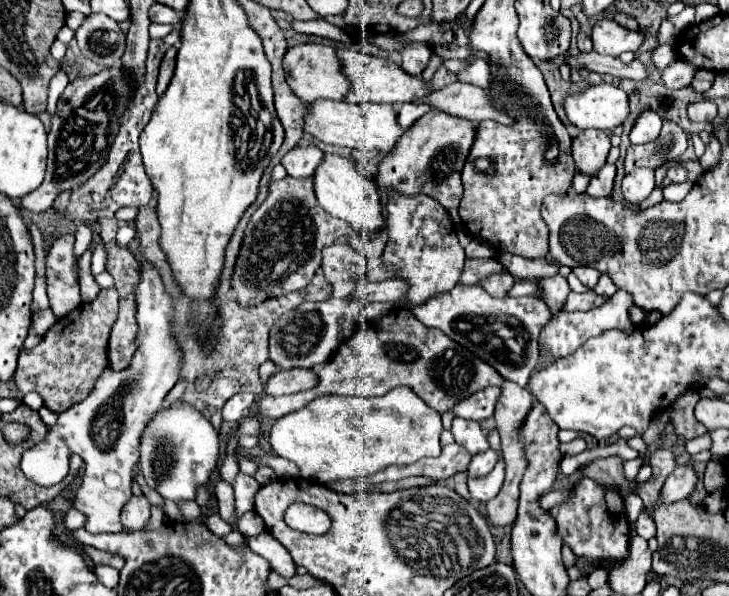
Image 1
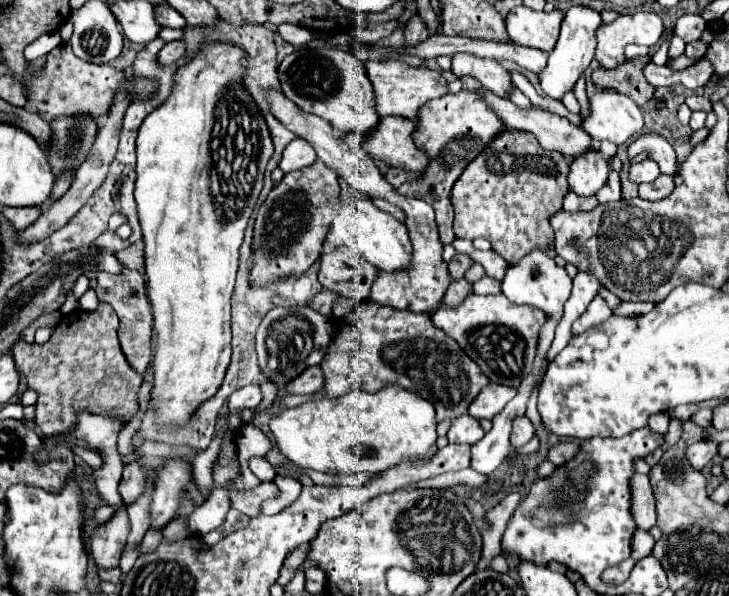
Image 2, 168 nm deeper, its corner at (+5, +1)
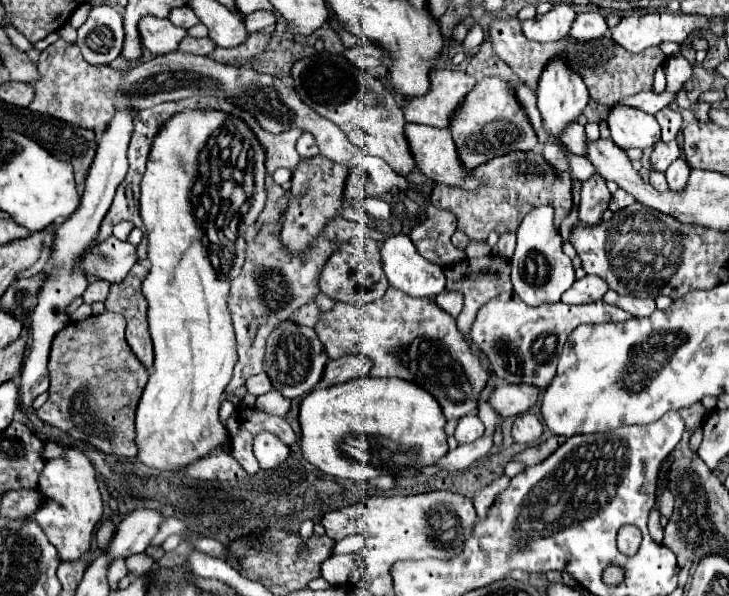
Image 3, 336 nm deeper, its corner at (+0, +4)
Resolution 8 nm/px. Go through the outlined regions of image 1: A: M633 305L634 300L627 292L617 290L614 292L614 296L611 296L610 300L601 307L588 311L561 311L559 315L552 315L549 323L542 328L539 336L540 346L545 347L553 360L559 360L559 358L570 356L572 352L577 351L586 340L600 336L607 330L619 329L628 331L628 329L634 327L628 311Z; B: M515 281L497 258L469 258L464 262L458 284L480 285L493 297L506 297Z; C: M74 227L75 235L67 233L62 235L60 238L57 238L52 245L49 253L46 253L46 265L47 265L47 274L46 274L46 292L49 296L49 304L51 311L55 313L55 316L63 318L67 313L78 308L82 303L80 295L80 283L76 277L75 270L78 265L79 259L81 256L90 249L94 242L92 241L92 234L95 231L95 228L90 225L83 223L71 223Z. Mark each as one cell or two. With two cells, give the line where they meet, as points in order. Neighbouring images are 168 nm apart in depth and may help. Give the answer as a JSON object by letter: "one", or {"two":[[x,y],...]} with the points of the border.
{"A":"one","B":{"two":[[504,271],[500,270],[487,275],[479,281],[480,284]]},"C":{"two":[[74,235],[72,251],[76,266]]}}

